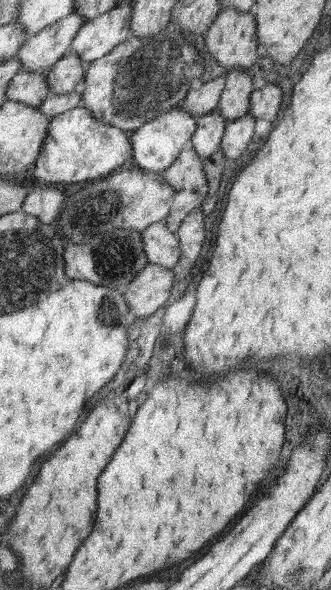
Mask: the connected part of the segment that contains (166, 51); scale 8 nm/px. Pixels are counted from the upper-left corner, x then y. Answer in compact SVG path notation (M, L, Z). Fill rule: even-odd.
M170 23L158 35L128 38L117 45L106 57L88 64L85 83L81 88L82 106L90 109L94 117L106 124L122 128L122 131L134 132L142 124L151 123L168 111L178 111L186 101L186 96L194 91L194 83L206 75L206 63L194 48L194 43L186 39L184 29L176 23Z

